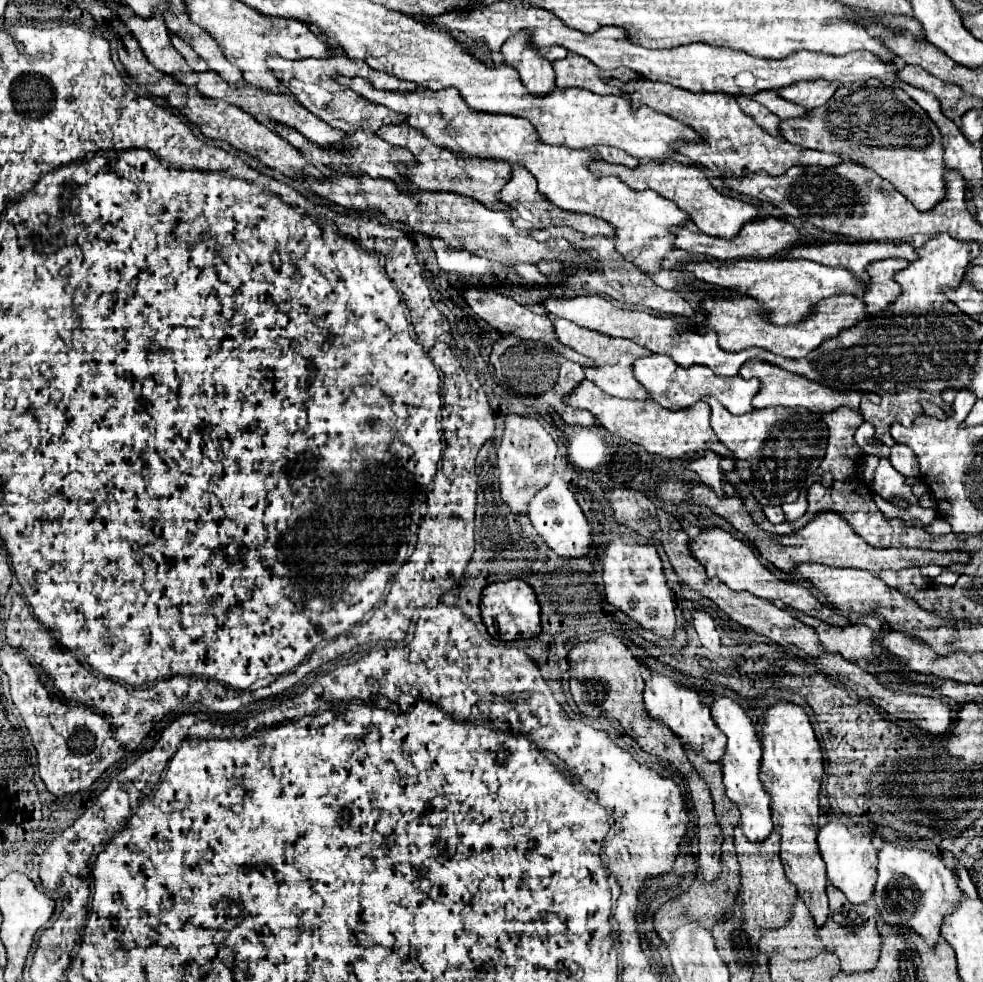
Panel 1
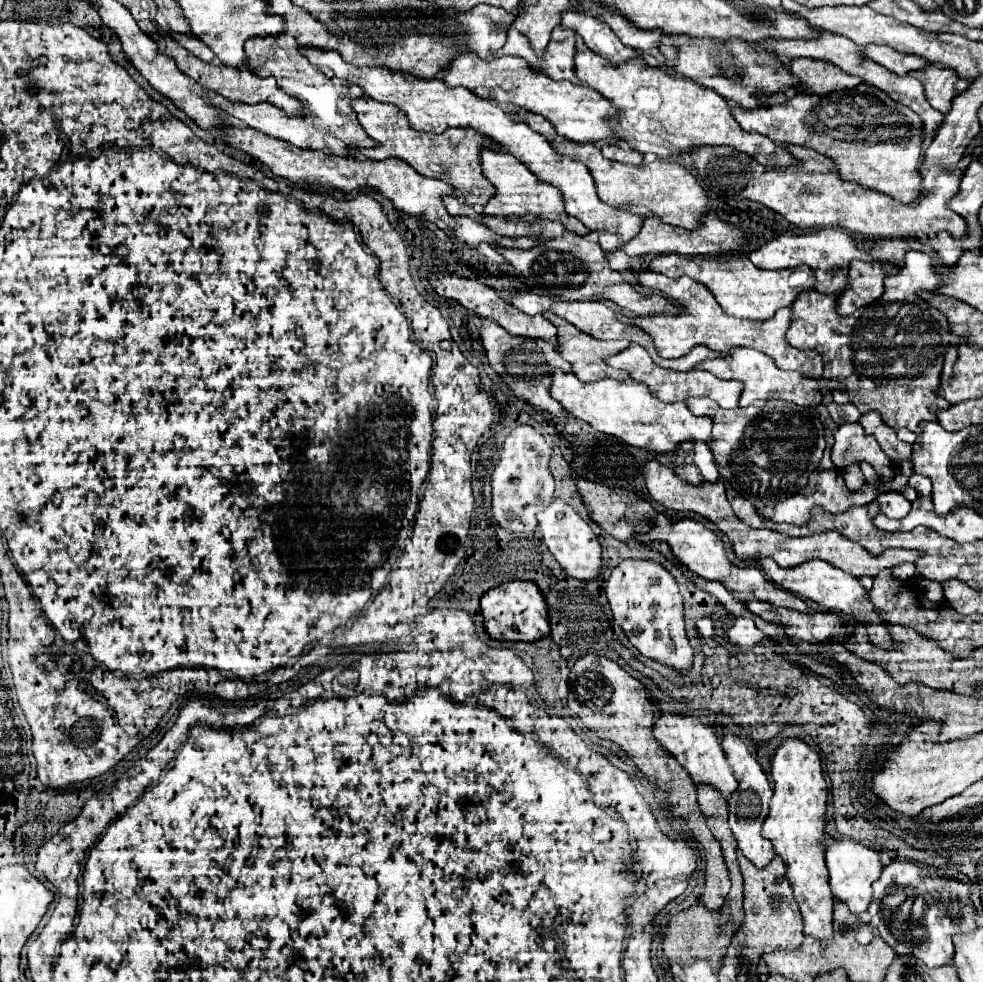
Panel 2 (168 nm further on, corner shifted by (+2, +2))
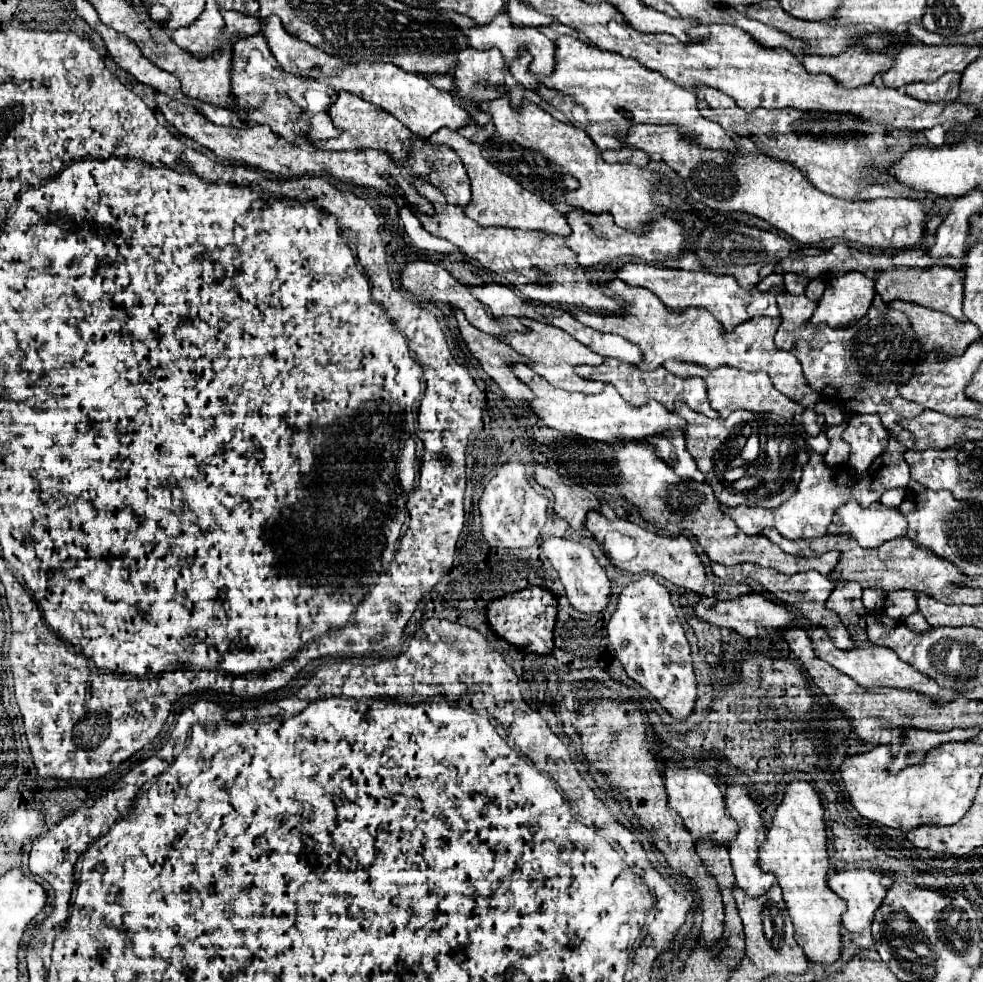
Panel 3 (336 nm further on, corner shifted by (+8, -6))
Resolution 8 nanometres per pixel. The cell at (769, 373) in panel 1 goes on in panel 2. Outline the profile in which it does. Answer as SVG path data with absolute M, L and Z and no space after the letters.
M733 348L727 358L705 360L705 362L699 362L699 366L695 366L695 368L709 370L721 380L743 382L743 392L741 392L741 398L739 398L739 406L743 406L743 408L749 406L753 400L771 400L771 398L793 400L795 398L793 390L797 390L797 396L799 396L799 390L809 390L807 388L809 386L807 378L803 378L799 372L785 372L785 370L777 368L775 362L769 356L765 356L763 352L757 352L753 348Z

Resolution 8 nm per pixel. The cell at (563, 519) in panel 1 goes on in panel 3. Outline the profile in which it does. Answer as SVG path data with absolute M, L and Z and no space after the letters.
M551 534L543 536L543 550L545 550L545 556L549 558L549 562L553 564L553 568L557 570L571 606L575 606L581 612L599 614L609 602L611 582L609 582L605 570L599 566L593 552L573 538L559 538L559 536L551 536Z

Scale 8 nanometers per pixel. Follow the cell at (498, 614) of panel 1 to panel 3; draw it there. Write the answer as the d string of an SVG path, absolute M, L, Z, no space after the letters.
M529 586L525 590L513 592L513 596L495 598L487 604L487 622L491 630L517 648L525 648L525 652L533 654L549 654L553 650L553 626L557 616L557 600L555 596L537 586Z

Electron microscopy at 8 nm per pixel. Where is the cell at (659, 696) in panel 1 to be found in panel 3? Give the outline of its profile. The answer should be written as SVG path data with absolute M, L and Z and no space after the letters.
M665 762L663 766L665 790L669 796L669 806L679 812L685 828L693 834L693 840L711 838L717 844L729 844L735 838L735 820L727 814L725 796L717 780L701 768L685 768L677 762Z

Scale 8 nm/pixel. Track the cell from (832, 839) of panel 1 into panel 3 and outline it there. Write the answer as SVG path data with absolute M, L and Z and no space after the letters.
M869 868L841 870L827 876L829 888L845 900L847 910L843 912L843 926L849 932L863 932L871 926L871 918L879 908L885 886L881 884L881 874Z

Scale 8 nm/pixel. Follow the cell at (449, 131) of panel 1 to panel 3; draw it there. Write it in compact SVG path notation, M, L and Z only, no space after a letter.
M225 12L223 18L225 18L225 36L229 36L229 38L239 36L239 34L253 36L261 30L267 36L267 42L269 42L269 48L271 48L275 60L287 72L301 74L301 76L313 78L317 82L325 82L335 90L351 92L351 94L355 94L355 96L359 96L375 106L381 106L383 110L393 114L397 120L401 120L413 134L417 134L425 140L431 138L431 134L435 134L441 126L447 126L451 130L459 130L459 128L469 126L473 122L471 114L453 100L453 94L435 88L427 76L405 72L395 64L377 64L377 62L367 62L367 60L357 62L357 64L347 64L341 58L329 56L323 50L287 34L281 26L279 18L275 18L275 16L261 20L255 16Z

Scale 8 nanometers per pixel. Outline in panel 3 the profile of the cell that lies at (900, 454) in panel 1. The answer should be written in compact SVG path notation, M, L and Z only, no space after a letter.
M877 414L853 416L843 432L843 440L851 446L849 464L857 474L863 474L877 456L887 448L889 434Z

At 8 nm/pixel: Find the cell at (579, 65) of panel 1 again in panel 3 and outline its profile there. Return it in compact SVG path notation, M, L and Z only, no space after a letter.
M445 12L457 26L461 26L461 30L467 34L467 40L471 42L471 46L475 48L475 50L491 50L491 48L499 48L501 50L501 54L503 54L503 58L505 58L505 70L509 68L509 64L517 58L517 54L519 54L519 50L523 52L529 52L531 56L533 56L533 62L531 62L531 66L529 66L529 72L533 72L533 74L537 74L537 76L551 76L553 74L553 70L555 70L555 50L557 50L557 46L555 46L555 42L551 42L545 34L541 34L539 30L515 30L513 26L511 26L511 20L507 18L507 14L503 12L503 14L499 14L495 20L491 20L489 24L483 24L483 26L479 26L479 24L475 24L471 18L467 18L467 16L461 16L461 14L457 14L457 12Z

